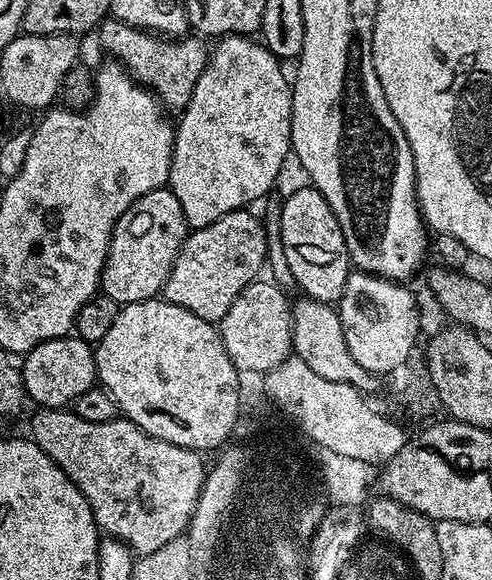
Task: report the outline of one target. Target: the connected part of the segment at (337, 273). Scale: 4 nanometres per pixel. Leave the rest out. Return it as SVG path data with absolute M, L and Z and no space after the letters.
M304 184L288 198L284 197L282 204L277 233L283 245L283 258L287 261L288 272L295 277L296 284L303 289L300 291L306 297L328 304L338 303L353 267L350 258L345 256L345 236L341 232L341 224L337 224L337 216L333 216L333 208L329 208L329 200L325 200L325 196L321 196L314 186Z

